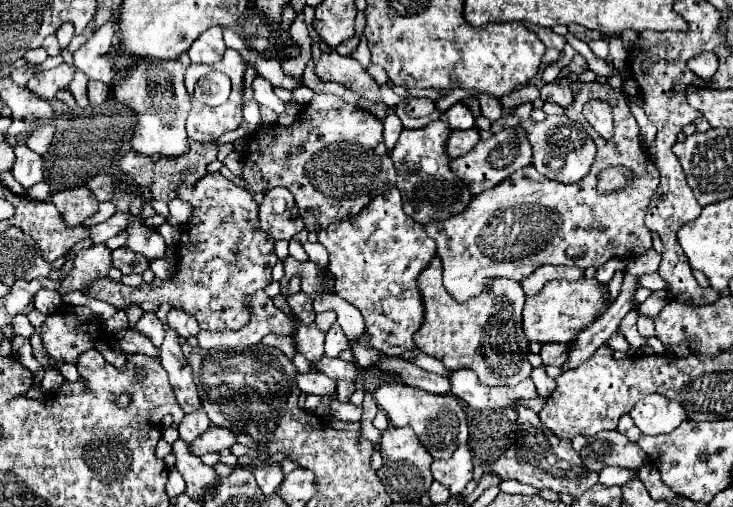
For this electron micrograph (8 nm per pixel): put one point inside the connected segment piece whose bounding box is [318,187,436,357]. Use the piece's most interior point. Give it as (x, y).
(375, 258)

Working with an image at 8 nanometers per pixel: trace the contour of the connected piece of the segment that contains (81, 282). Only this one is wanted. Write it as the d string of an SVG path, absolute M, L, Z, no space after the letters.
M106 243L100 245L92 245L88 249L80 249L74 257L74 267L70 271L68 277L62 279L58 293L60 295L68 295L70 291L88 291L88 287L106 277L108 271L112 267L110 261L110 251L106 247Z

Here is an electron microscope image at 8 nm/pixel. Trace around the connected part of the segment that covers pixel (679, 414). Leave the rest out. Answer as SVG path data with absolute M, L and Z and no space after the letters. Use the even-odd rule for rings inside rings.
M646 395L634 405L630 417L644 435L660 435L674 431L686 419L686 411L680 401Z

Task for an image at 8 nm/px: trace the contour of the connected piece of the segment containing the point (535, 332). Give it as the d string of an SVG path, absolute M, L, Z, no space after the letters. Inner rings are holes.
M580 279L580 281L550 281L536 297L526 297L522 325L528 341L558 341L568 343L576 339L586 327L590 327L612 301L608 299L608 285L598 283L596 279Z

